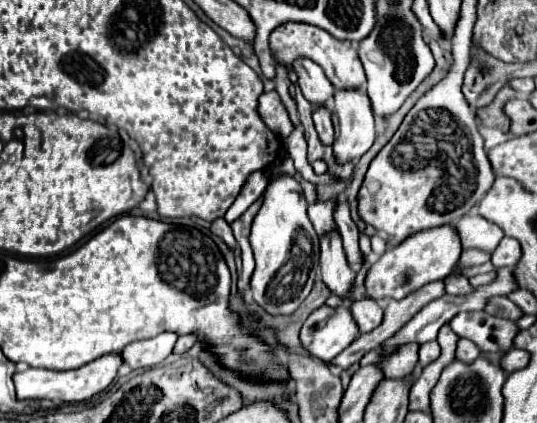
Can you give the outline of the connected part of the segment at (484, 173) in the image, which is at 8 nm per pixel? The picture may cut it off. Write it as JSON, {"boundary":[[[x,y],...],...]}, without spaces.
{"boundary":[[[463,65],[449,69],[449,105],[415,105],[403,121],[405,135],[413,135],[411,129],[423,123],[423,131],[429,131],[427,137],[391,137],[371,161],[359,189],[359,217],[377,231],[393,235],[393,245],[421,229],[457,223],[495,181],[483,137],[477,131],[477,115],[461,91],[463,73]]]}

